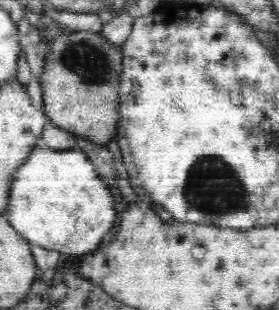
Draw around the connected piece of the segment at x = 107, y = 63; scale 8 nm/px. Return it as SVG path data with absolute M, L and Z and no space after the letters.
M63 30L52 42L42 75L44 113L49 121L93 143L109 143L119 131L120 77L124 69L121 45L111 43L104 32Z

